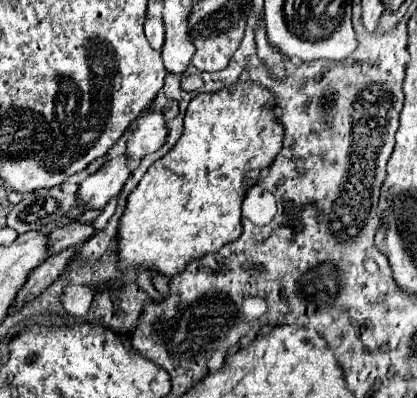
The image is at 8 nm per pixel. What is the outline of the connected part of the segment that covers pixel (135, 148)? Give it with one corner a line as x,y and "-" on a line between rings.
148,109
136,119
134,135
128,141
126,155
130,159
142,159
144,155
154,153
164,145
166,135
168,135
168,127
164,113
160,109

